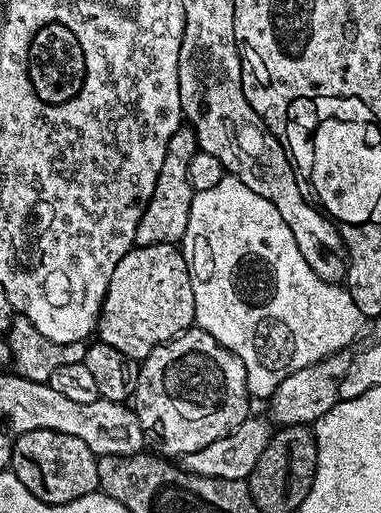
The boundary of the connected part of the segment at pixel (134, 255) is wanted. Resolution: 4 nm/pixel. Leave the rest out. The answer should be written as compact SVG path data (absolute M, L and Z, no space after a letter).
M176 244L139 245L127 251L119 259L119 267L111 271L111 283L103 299L101 314L97 320L96 336L100 344L115 347L137 362L145 360L155 347L181 336L195 325L195 291L191 287L191 273L185 262L185 255Z

